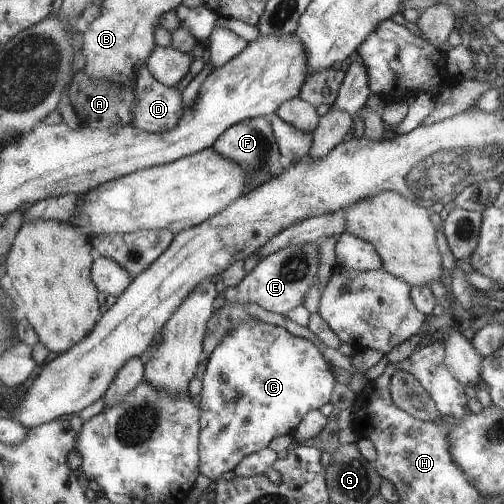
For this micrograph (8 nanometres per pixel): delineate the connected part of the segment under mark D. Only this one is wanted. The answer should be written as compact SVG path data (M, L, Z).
M146 65L138 68L133 82L136 100L132 108L131 126L147 133L172 129L184 111L181 93L157 82L149 74Z

